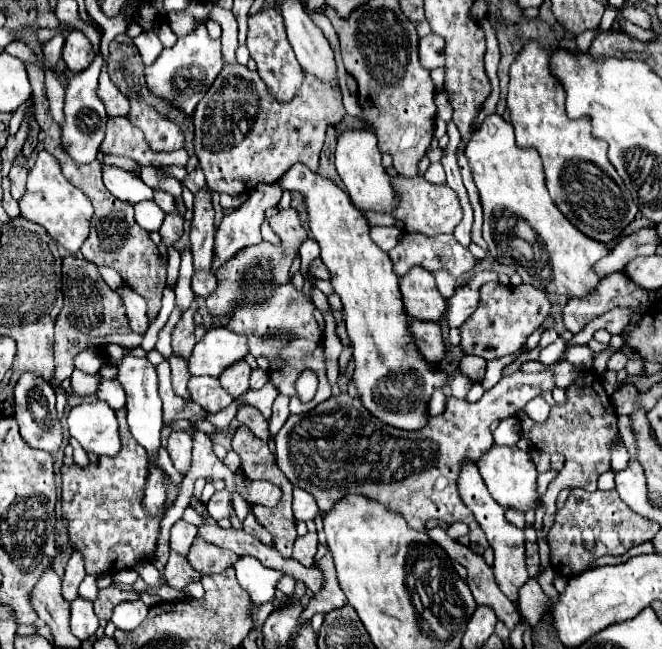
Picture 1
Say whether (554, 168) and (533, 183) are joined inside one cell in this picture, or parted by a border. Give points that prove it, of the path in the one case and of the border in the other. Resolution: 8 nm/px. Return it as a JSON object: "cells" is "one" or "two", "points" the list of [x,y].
{"cells":"two","points":[[519,145],[519,147],[524,148],[535,148],[539,152],[542,159],[545,187],[553,203],[559,208],[561,213]]}

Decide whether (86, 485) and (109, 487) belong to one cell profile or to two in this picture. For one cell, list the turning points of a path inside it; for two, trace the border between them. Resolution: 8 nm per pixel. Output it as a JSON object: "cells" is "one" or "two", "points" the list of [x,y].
{"cells":"one","points":[[98,482]]}

